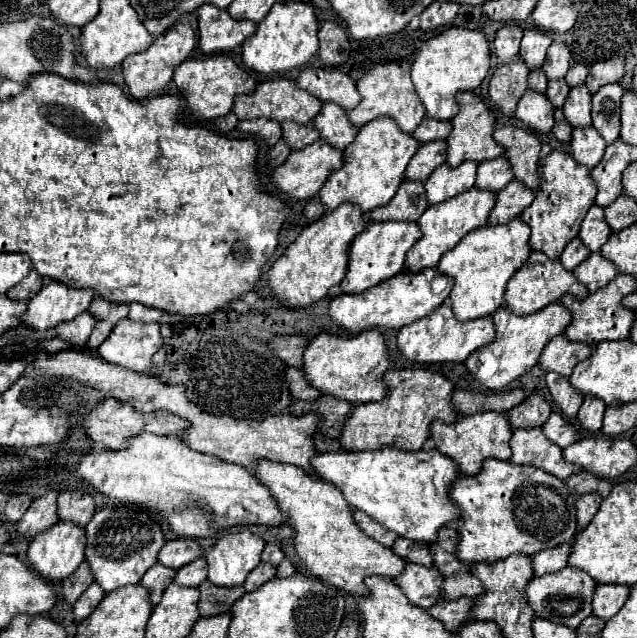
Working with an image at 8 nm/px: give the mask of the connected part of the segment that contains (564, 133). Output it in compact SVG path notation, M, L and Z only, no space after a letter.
M558 109L556 113L554 113L554 129L552 129L552 133L556 135L556 139L560 141L560 143L568 143L570 139L572 139L572 127L570 127L570 123L564 119L564 113L562 113L562 109Z

